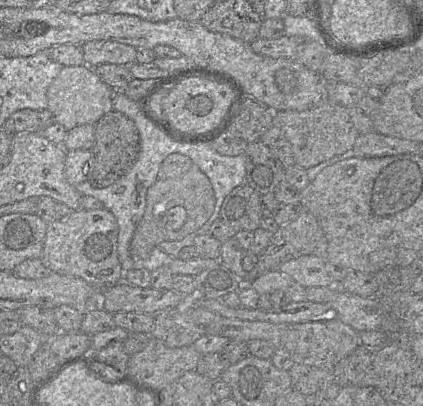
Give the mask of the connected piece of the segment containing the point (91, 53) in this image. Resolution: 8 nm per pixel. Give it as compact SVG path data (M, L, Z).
M94 40L81 45L84 63L90 67L100 64L130 66L136 60L137 49L117 41Z

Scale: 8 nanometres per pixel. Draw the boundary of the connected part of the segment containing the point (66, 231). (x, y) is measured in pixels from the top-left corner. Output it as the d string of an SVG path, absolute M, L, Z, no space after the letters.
M106 208L72 210L65 218L47 223L39 260L51 272L81 278L94 287L106 288L123 281L117 253L118 224Z

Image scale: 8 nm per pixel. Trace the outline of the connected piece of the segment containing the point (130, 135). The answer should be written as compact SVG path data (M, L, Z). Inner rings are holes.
M111 110L103 115L94 125L95 144L91 149L92 168L88 181L94 188L106 188L133 166L140 151L140 134L134 121L116 110Z

